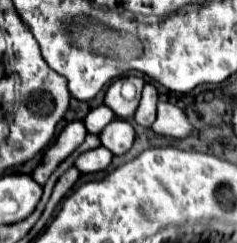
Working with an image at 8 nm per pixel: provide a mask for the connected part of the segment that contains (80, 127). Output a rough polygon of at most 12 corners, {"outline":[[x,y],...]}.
{"outline":[[82,120],[66,124],[32,172],[46,184],[56,166],[68,158],[86,136]]}

